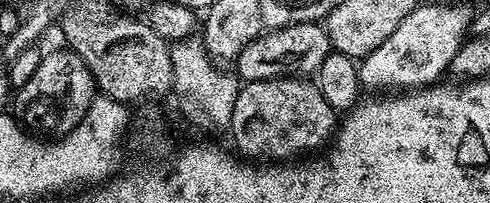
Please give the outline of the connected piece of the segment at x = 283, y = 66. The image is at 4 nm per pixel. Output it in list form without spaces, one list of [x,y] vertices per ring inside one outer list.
[[[315,21],[295,23],[270,33],[264,33],[261,37],[250,41],[247,47],[243,47],[243,51],[236,59],[235,73],[242,82],[313,75],[318,72],[320,65],[327,59],[330,52],[329,36],[324,24]]]

